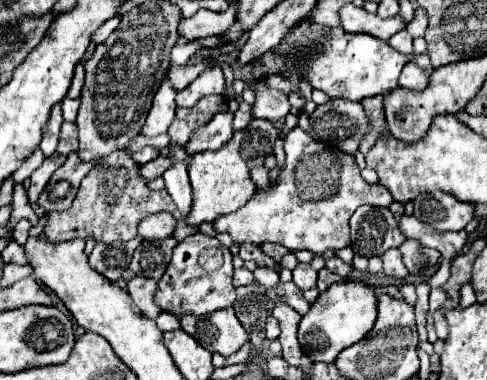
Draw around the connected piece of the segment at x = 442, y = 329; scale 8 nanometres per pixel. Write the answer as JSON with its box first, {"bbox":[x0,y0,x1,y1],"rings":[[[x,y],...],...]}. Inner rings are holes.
{"bbox":[434,309,448,340],"rings":[[[439,309],[434,313],[434,323],[438,338],[446,340],[448,338],[448,324],[446,324],[445,317]]]}

